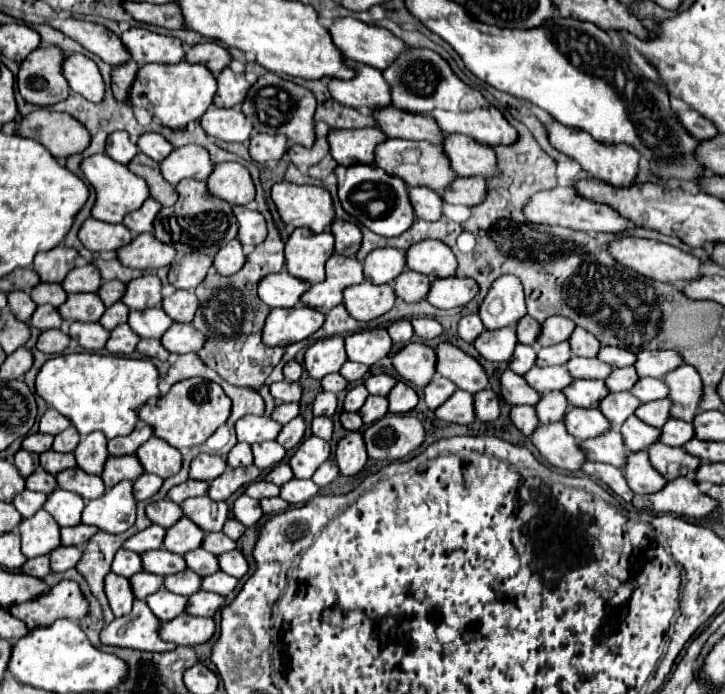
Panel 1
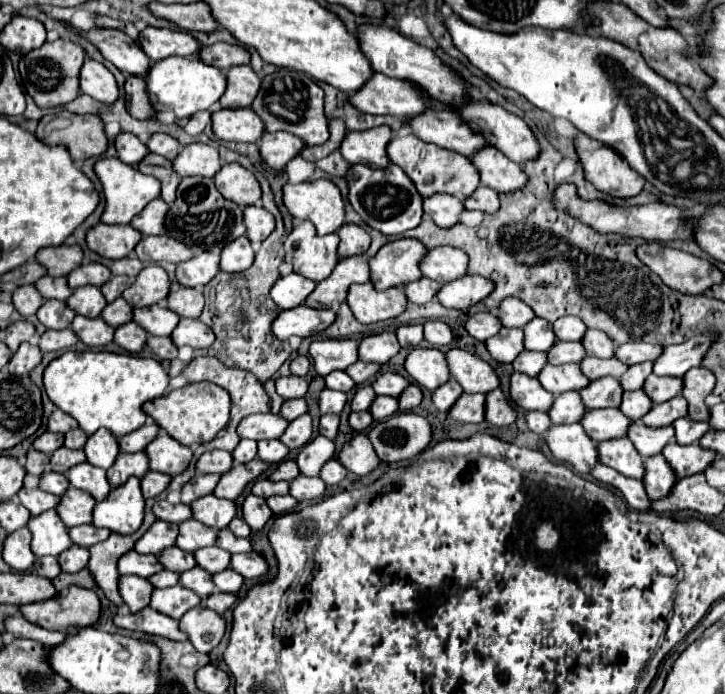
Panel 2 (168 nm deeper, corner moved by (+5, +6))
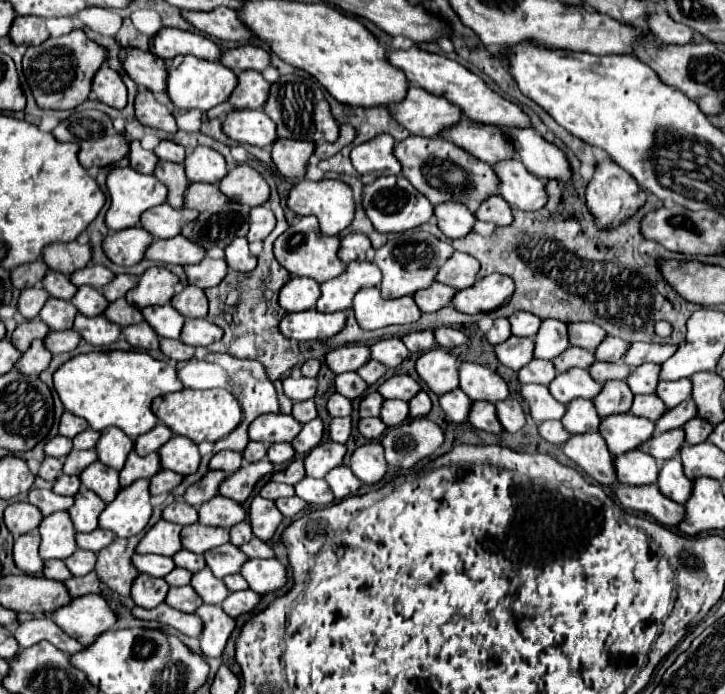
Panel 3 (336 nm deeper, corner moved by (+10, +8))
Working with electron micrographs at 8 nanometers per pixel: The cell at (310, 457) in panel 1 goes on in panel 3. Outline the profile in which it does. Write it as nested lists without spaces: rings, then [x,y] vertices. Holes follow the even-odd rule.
[[[334,441],[320,443],[304,459],[306,475],[316,477],[316,479],[324,479],[328,471],[342,465],[344,455],[346,455],[346,445],[340,445],[340,443],[334,443]]]

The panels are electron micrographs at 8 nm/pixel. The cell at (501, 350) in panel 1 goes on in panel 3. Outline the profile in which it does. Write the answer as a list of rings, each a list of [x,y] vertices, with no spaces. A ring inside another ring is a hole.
[[[510,337],[508,341],[496,345],[498,361],[514,371],[520,371],[528,361],[534,359],[534,339],[528,337]]]

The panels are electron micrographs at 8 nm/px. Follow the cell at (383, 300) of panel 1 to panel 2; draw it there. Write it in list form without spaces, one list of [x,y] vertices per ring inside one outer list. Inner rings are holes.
[[[371,283],[349,287],[347,305],[361,323],[375,323],[397,317],[405,309],[407,297],[403,287],[391,287],[389,291],[377,291]]]

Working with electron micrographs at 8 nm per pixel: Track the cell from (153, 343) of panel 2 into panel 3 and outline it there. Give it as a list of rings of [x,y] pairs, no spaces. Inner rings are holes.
[[[160,339],[160,349],[172,361],[190,361],[194,357],[194,347],[178,341],[178,339]]]

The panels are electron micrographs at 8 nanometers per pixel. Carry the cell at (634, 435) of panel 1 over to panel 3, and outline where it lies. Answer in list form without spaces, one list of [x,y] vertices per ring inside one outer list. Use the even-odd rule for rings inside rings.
[[[672,429],[668,433],[654,435],[650,441],[646,441],[640,449],[648,455],[652,455],[660,465],[662,461],[670,461],[680,455],[680,449],[684,447],[684,429]]]

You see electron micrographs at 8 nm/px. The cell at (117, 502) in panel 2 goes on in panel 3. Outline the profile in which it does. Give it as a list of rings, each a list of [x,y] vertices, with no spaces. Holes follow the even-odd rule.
[[[138,479],[130,487],[120,489],[118,497],[106,505],[100,515],[100,527],[114,531],[118,537],[132,537],[148,525],[150,515],[150,481]]]

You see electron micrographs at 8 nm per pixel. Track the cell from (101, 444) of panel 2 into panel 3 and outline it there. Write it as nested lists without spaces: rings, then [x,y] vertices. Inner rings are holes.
[[[106,427],[96,445],[98,459],[104,465],[120,471],[128,459],[128,453],[132,451],[132,445],[134,445],[134,439],[128,437],[126,433],[122,433],[122,429]]]

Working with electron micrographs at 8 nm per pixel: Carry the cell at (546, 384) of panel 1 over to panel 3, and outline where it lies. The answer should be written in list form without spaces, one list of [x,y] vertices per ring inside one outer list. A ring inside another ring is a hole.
[[[570,369],[566,373],[558,373],[556,379],[548,385],[552,397],[564,405],[568,405],[572,399],[594,399],[596,393],[600,393],[600,383],[590,377],[584,369]]]

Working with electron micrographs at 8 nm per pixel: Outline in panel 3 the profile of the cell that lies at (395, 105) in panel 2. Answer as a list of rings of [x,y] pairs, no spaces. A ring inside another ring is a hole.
[[[410,87],[406,99],[388,109],[394,113],[394,119],[400,121],[412,135],[430,139],[440,137],[442,131],[454,127],[464,117],[460,107],[420,87]]]

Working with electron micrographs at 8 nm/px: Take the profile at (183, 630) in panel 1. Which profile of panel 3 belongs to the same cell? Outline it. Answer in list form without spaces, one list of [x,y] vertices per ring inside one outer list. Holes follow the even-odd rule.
[[[202,605],[196,615],[204,621],[204,631],[200,637],[202,653],[206,657],[220,657],[232,631],[236,629],[236,619],[226,615],[220,605]]]

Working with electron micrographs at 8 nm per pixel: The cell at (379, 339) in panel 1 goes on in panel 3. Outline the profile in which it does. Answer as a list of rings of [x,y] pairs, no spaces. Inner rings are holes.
[[[384,339],[374,343],[370,349],[372,349],[372,359],[380,361],[386,367],[398,367],[410,355],[410,351],[400,339]]]

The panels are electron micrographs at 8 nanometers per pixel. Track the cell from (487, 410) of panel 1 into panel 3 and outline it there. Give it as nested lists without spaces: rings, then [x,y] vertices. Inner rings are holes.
[[[508,397],[508,401],[500,401],[496,403],[496,411],[498,411],[498,419],[502,423],[502,427],[508,431],[508,433],[516,433],[520,431],[524,425],[526,425],[526,415],[524,415],[524,409],[522,405]]]

